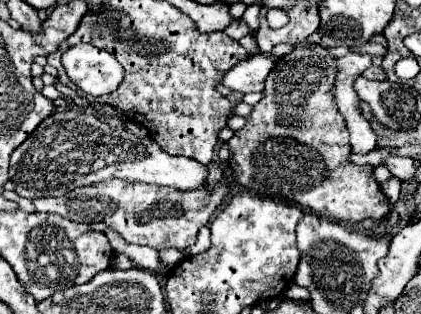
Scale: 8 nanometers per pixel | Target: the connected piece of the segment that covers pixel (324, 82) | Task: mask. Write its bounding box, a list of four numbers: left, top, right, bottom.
[228,43,394,237]

